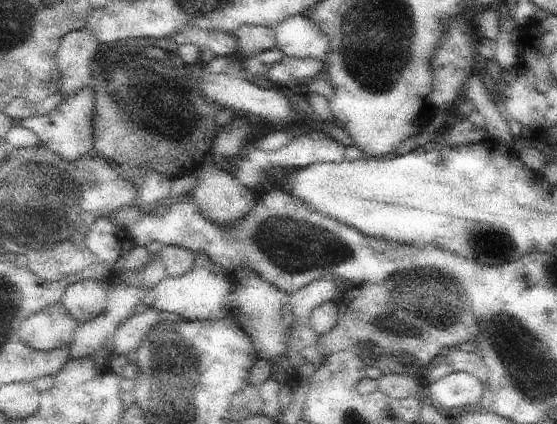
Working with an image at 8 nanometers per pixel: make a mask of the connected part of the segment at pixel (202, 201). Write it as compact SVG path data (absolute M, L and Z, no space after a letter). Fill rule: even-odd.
M204 161L204 167L200 171L198 177L198 185L192 193L196 207L205 215L210 221L221 225L222 227L231 228L236 222L245 218L255 206L257 198L254 197L252 191L248 191L246 187L242 187L233 175L220 171L214 163Z

